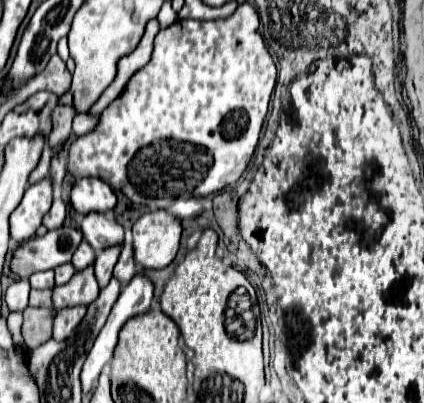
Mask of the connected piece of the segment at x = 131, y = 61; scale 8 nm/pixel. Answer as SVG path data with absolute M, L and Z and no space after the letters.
M152 19L152 21L146 25L146 33L144 33L140 45L138 45L128 57L124 57L124 59L120 61L116 81L106 89L104 97L100 99L100 103L96 103L96 105L90 109L92 115L102 113L102 111L124 91L124 87L126 87L126 83L130 81L130 77L132 77L136 71L140 71L140 69L150 61L152 43L154 43L154 37L156 37L158 31L160 31L160 23L158 23L158 19Z

